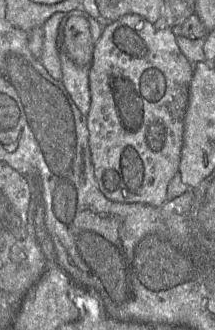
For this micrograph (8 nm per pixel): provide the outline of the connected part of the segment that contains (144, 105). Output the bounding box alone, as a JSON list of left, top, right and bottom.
[86,17,193,207]

